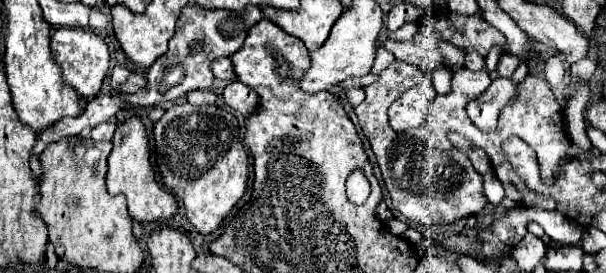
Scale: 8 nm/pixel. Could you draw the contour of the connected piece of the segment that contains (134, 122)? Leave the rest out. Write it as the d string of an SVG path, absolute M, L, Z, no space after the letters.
M131 115L127 121L119 123L113 135L113 151L109 153L107 165L109 165L107 177L105 177L107 191L111 195L121 193L127 197L127 207L129 207L129 215L133 217L133 221L139 221L143 225L157 223L157 221L165 223L167 219L175 215L177 211L175 197L155 181L155 171L149 161L149 141L147 141L147 133L139 117Z

